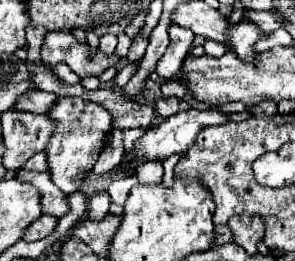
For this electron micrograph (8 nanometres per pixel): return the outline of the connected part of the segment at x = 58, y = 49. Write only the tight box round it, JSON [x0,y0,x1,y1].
[41,31,121,77]

